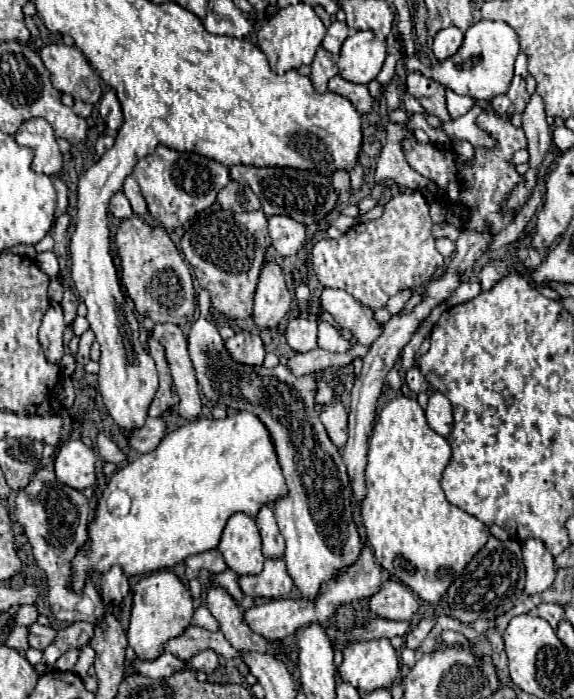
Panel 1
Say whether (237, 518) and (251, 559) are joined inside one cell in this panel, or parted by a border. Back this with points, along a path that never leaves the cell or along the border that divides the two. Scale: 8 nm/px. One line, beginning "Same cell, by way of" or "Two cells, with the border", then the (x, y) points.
Same cell, by way of (246, 546)

